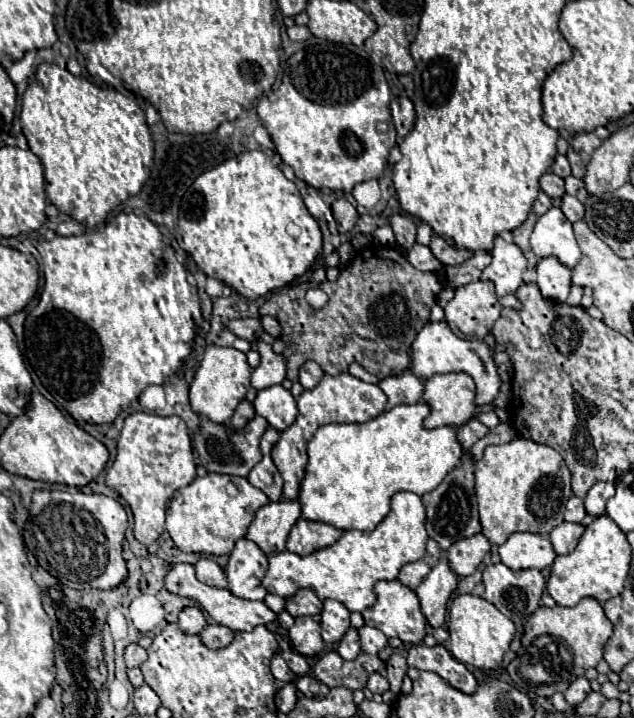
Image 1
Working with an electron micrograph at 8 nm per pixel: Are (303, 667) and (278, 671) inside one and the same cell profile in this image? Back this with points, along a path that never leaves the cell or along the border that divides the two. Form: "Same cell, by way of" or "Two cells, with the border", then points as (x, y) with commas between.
Two cells, with the border (280, 652), (281, 656), (285, 659), (287, 666), (289, 666), (289, 668), (291, 669), (292, 675), (296, 679)

